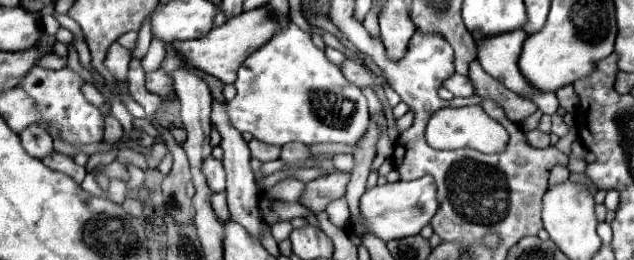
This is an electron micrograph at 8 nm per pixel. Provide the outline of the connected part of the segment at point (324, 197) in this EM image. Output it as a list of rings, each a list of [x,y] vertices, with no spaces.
[[[335,172],[305,184],[305,190],[299,198],[299,204],[309,208],[313,214],[319,214],[327,208],[329,202],[341,198],[345,194],[345,186],[349,182],[349,174]]]

